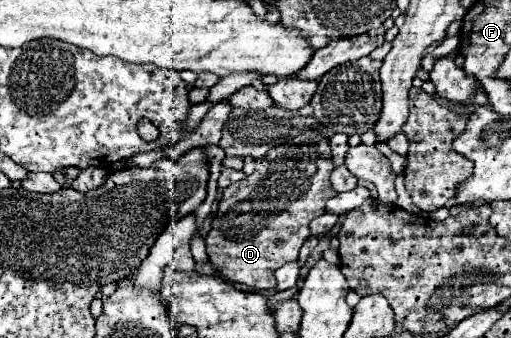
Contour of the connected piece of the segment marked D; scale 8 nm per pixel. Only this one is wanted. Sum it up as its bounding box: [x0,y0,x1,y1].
[207,132,335,288]

